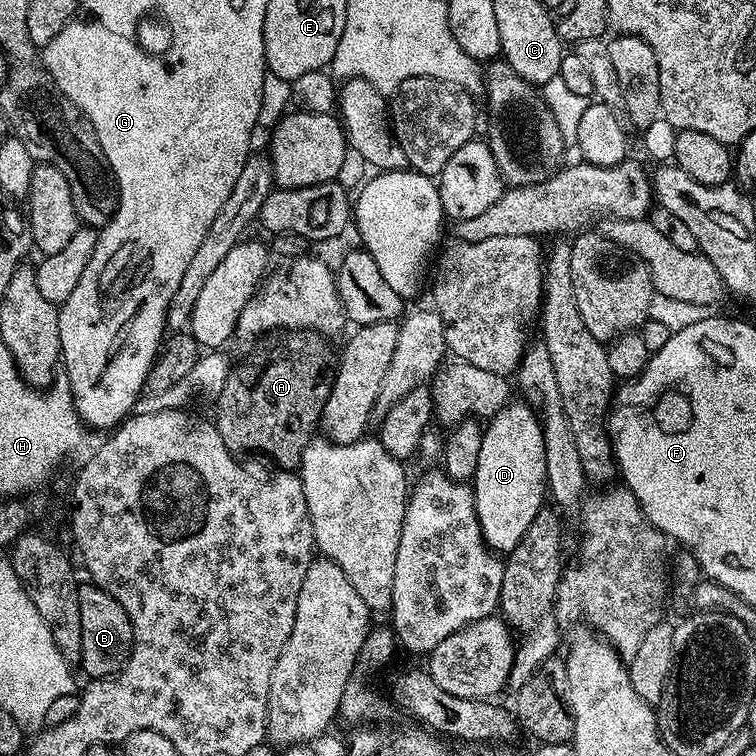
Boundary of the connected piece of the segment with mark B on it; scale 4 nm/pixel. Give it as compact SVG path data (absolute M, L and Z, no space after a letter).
M84 582L79 585L78 605L82 624L82 650L79 667L84 668L85 677L88 678L115 676L117 672L123 669L132 653L132 627L126 610L122 610L120 603L110 594L106 594L106 590L102 590L97 584L91 582Z

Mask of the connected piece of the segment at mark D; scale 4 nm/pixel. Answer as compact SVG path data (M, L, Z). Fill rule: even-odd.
M510 402L496 417L487 421L482 450L478 454L478 470L470 481L480 533L484 535L489 549L500 554L511 552L518 542L522 542L526 526L530 526L541 508L545 507L548 491L544 470L546 446L540 418L531 403L523 403Z

